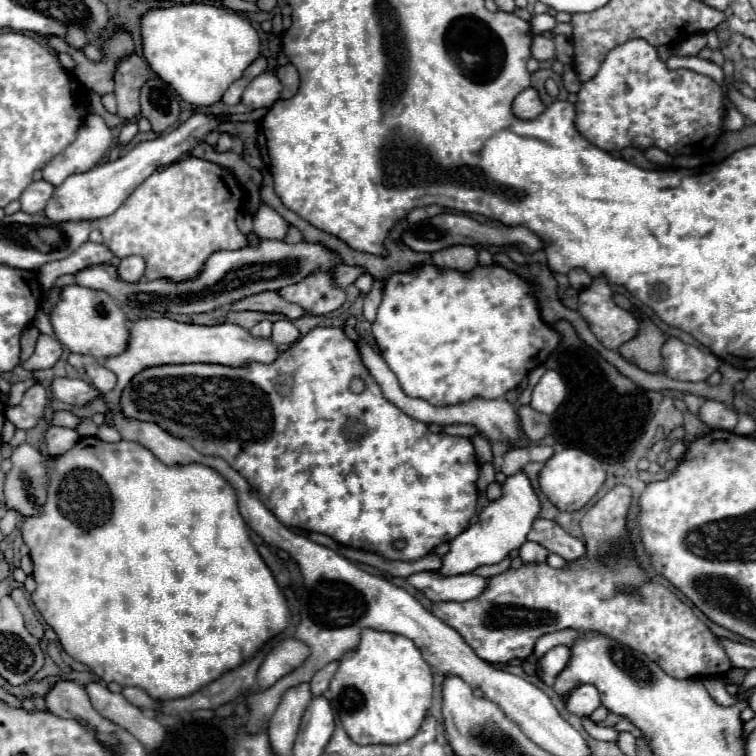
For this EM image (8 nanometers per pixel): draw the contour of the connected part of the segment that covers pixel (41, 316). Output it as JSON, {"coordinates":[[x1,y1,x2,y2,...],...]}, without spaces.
{"coordinates":[[40,309,40,311,36,313,34,325,40,329,40,333,48,333,48,335,52,333,52,325,50,325,50,319,48,319,48,315,46,315,44,309]]}

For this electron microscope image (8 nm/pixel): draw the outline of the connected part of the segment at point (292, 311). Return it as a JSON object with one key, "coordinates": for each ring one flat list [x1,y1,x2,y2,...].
{"coordinates":[[268,291,268,293,258,293,246,299,240,299,236,303,230,305,232,311,264,311,264,313,282,313,288,319,300,319,300,317,308,317,310,313,306,309,302,309,296,303,286,301,284,297,280,297,280,293]]}

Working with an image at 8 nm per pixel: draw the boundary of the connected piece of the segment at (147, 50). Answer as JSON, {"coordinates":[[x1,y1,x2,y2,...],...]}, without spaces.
{"coordinates":[[188,3,148,11,142,17,142,49,152,71,186,103,210,107,260,55,260,37,248,19,226,7]]}

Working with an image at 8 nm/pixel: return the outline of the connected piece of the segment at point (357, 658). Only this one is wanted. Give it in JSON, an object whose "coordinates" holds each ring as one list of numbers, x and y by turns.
{"coordinates":[[362,629,360,643,356,649,350,649,340,659,338,671,330,683,332,693,332,707,336,709,346,733,358,745,372,745,372,743,386,743,396,745,416,735,420,729,426,711,432,703,432,669,422,659,420,649,406,637,396,633,376,631,376,629]]}

